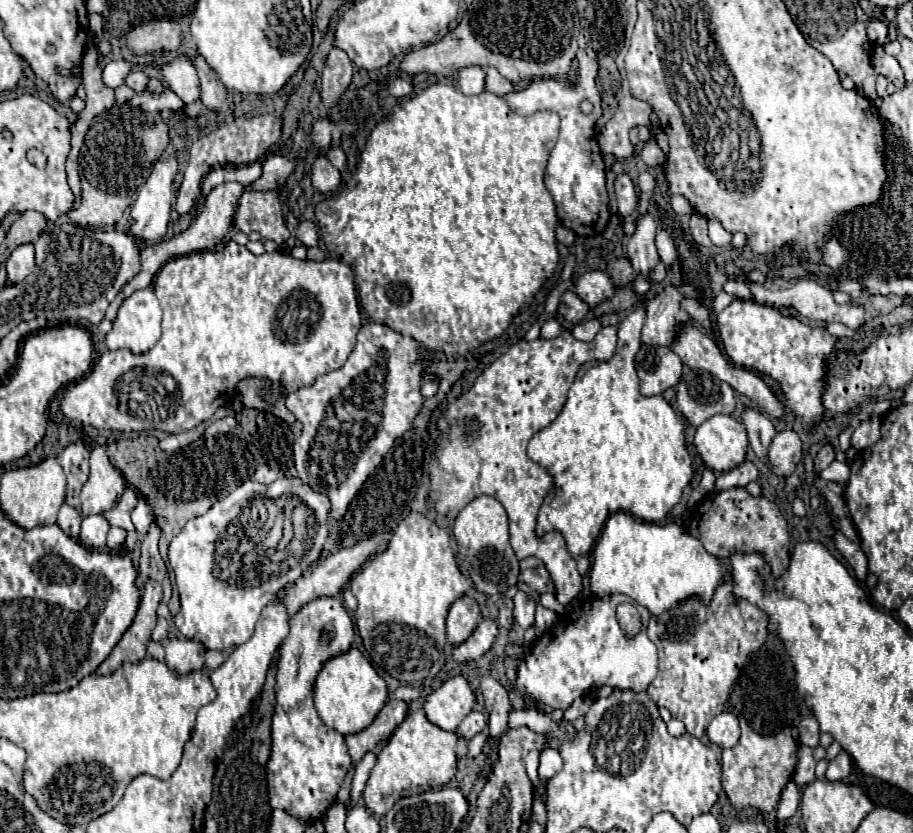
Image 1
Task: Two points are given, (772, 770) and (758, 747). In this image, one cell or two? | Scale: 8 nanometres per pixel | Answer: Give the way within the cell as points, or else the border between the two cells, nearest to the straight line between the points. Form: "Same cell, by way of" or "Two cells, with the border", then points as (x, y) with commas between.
Same cell, by way of (757, 762)

